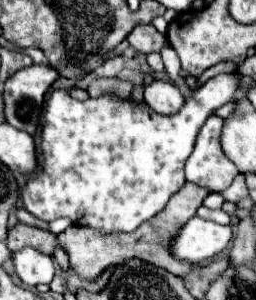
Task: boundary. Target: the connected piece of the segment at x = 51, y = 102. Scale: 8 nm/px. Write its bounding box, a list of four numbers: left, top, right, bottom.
[21,73,239,235]

